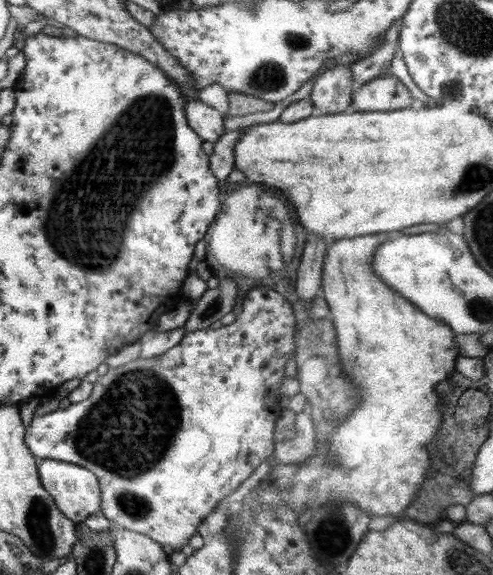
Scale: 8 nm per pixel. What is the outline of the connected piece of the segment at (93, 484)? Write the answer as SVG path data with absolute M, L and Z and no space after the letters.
M43 459L38 460L38 474L43 488L53 497L57 508L73 522L84 521L91 514L100 512L101 491L98 479L88 469L65 462Z

